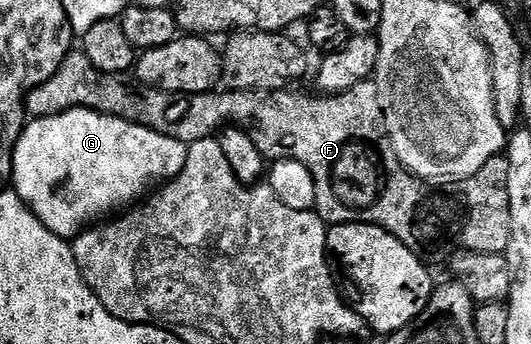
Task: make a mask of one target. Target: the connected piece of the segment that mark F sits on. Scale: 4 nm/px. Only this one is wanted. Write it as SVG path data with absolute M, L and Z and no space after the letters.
M73 51L69 53L64 62L54 71L54 75L50 75L50 79L46 79L46 83L42 83L36 89L29 89L26 98L26 113L29 118L35 119L38 117L53 117L59 113L65 113L71 109L92 109L96 113L102 115L110 115L117 117L123 121L129 121L135 125L146 127L150 131L158 131L162 135L170 135L170 139L178 139L185 143L193 141L201 141L207 137L213 136L217 131L225 128L231 123L235 128L246 131L246 135L250 135L250 139L254 139L254 143L258 147L258 151L269 162L274 161L290 161L294 160L302 163L306 167L306 171L310 171L310 175L314 175L314 195L316 196L315 213L327 223L333 225L376 225L380 229L384 229L390 235L394 235L405 247L417 257L421 259L429 259L428 257L444 257L455 254L458 251L466 253L482 253L485 252L484 245L484 221L500 221L507 223L510 219L510 191L508 190L508 180L510 179L510 163L507 156L501 155L492 157L490 163L486 163L486 167L482 167L482 171L478 171L474 175L457 180L453 189L448 189L445 193L435 193L433 186L427 180L421 179L408 172L404 164L398 159L398 155L392 146L392 140L388 137L386 131L386 123L382 115L382 107L378 99L378 87L375 80L369 79L358 83L354 87L350 87L344 93L333 93L331 95L319 95L320 97L311 97L308 93L292 93L291 88L287 89L233 89L231 91L213 91L211 93L167 93L161 89L155 89L149 85L143 85L140 81L133 79L128 75L119 73L103 73L98 71L90 63L90 59L86 59L86 55L82 51Z

